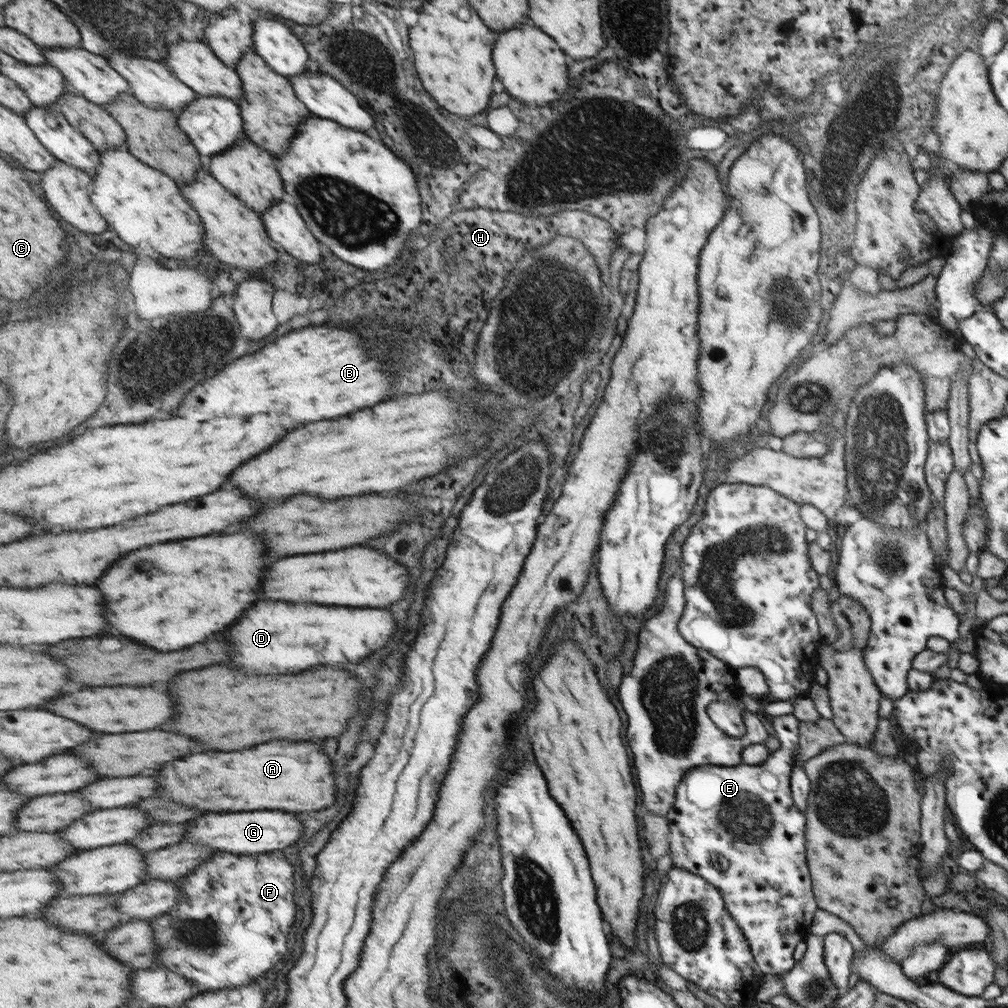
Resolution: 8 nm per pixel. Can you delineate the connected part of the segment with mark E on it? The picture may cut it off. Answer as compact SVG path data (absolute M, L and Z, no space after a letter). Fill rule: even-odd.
M793 715L772 717L774 737L780 745L761 764L701 765L701 770L689 770L676 788L672 807L664 815L671 832L671 852L668 855L672 866L700 875L719 890L725 910L732 915L748 941L756 967L765 974L784 974L792 968L793 948L807 936L805 930L817 910L815 896L811 894L812 881L807 863L807 837L804 834L807 819L793 806L789 792L789 768L793 750L798 746L799 723ZM771 760L777 764L777 770L773 772L769 770Z

